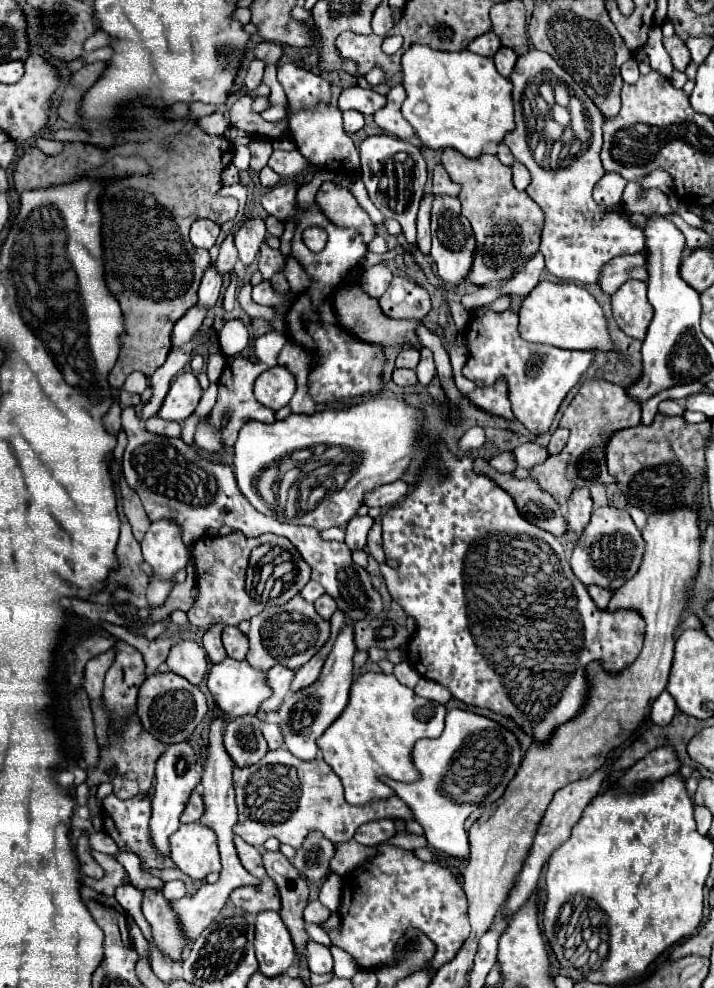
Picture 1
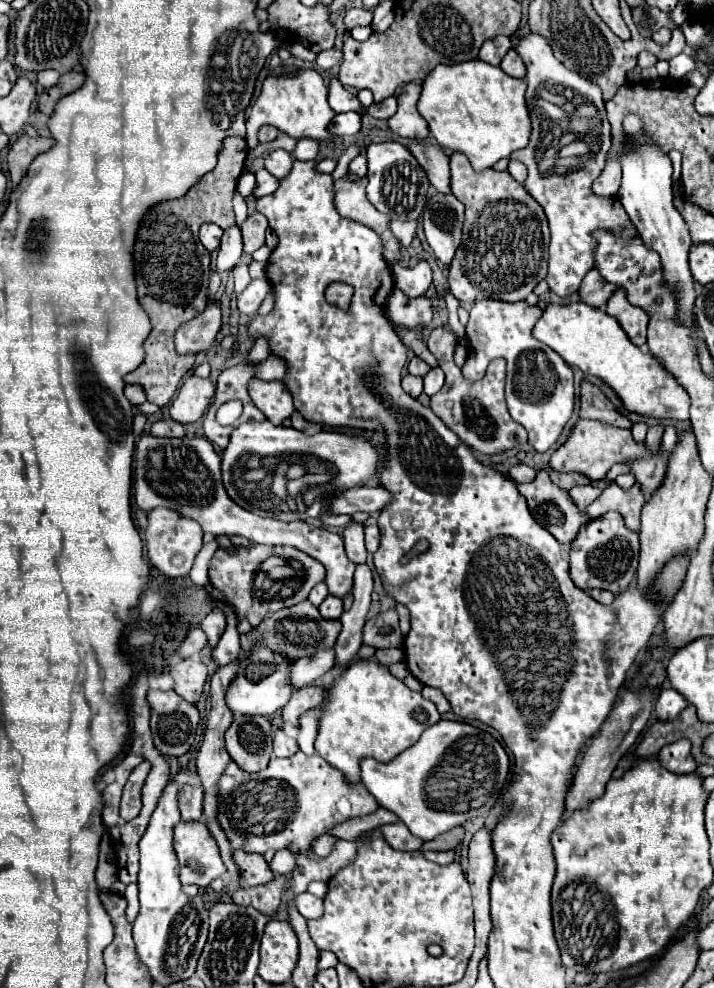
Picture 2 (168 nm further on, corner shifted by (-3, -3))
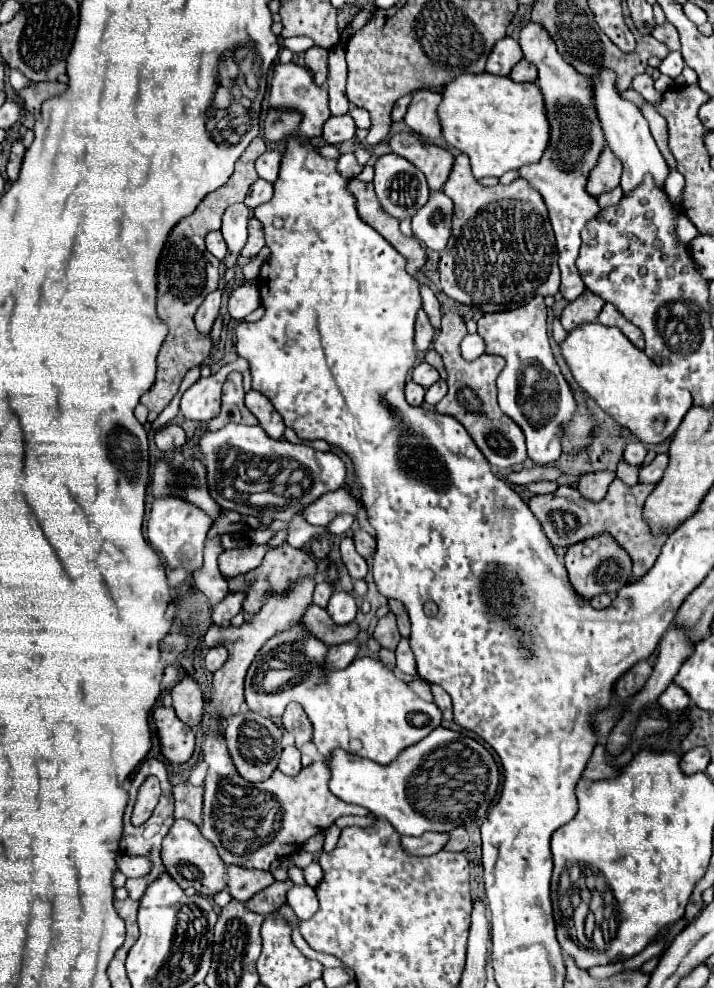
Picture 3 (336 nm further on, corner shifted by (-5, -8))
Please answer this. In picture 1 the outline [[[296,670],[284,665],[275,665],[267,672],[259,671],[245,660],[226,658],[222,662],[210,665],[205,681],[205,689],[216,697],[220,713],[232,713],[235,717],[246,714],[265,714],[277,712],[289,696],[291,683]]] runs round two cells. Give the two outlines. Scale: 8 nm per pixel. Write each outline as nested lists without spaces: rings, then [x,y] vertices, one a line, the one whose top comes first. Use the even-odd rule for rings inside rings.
[[[226,658],[222,662],[210,665],[205,681],[205,689],[216,697],[220,713],[232,713],[235,717],[246,714],[258,714],[261,705],[270,698],[273,689],[267,682],[267,672],[259,671],[245,660]]]
[[[275,665],[267,671],[267,682],[269,687],[273,689],[270,698],[264,701],[259,709],[260,714],[277,712],[279,707],[285,702],[285,698],[289,696],[291,683],[295,677],[296,670],[284,665]]]

